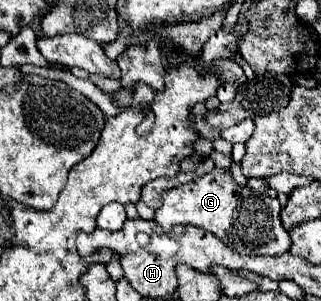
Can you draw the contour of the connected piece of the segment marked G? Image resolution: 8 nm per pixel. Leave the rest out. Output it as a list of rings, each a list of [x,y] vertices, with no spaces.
[[[215,167],[197,181],[163,193],[163,207],[155,211],[155,221],[163,229],[175,225],[195,225],[217,235],[227,247],[243,255],[283,255],[291,247],[291,237],[279,219],[281,205],[275,197],[255,195],[233,181],[231,173]]]

